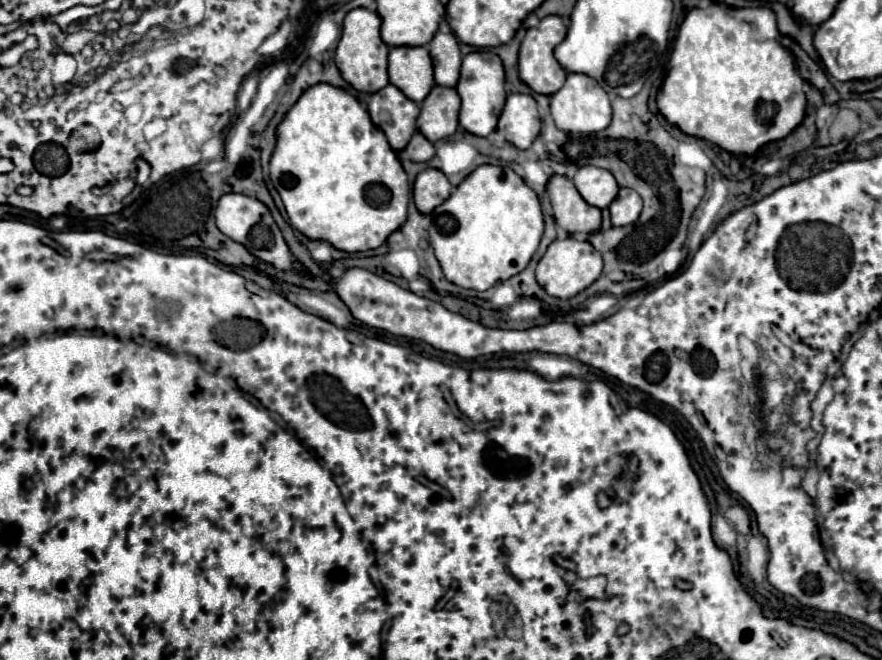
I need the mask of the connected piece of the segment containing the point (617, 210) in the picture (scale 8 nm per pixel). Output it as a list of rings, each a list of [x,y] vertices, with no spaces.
[[[620,189],[618,197],[612,201],[608,209],[612,225],[630,225],[638,219],[642,211],[642,197],[634,189]]]

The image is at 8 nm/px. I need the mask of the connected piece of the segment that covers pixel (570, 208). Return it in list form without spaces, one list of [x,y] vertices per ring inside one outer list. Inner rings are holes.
[[[552,175],[546,191],[550,195],[558,227],[568,233],[594,233],[600,229],[600,209],[588,205],[568,177]]]

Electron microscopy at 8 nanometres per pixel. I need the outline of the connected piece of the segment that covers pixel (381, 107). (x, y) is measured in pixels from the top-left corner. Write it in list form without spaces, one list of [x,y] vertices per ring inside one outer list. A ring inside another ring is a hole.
[[[386,85],[370,97],[368,113],[372,123],[386,133],[390,147],[394,151],[402,151],[416,133],[416,117],[420,107],[412,99],[404,97],[404,93],[400,93],[394,85]]]

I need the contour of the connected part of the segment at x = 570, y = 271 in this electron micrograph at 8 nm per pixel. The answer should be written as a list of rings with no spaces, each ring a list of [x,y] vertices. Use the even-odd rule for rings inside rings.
[[[574,237],[556,239],[550,243],[548,251],[540,259],[536,267],[536,281],[544,287],[544,291],[558,299],[570,299],[588,285],[592,285],[602,273],[602,255],[592,249],[588,241],[576,241]]]

